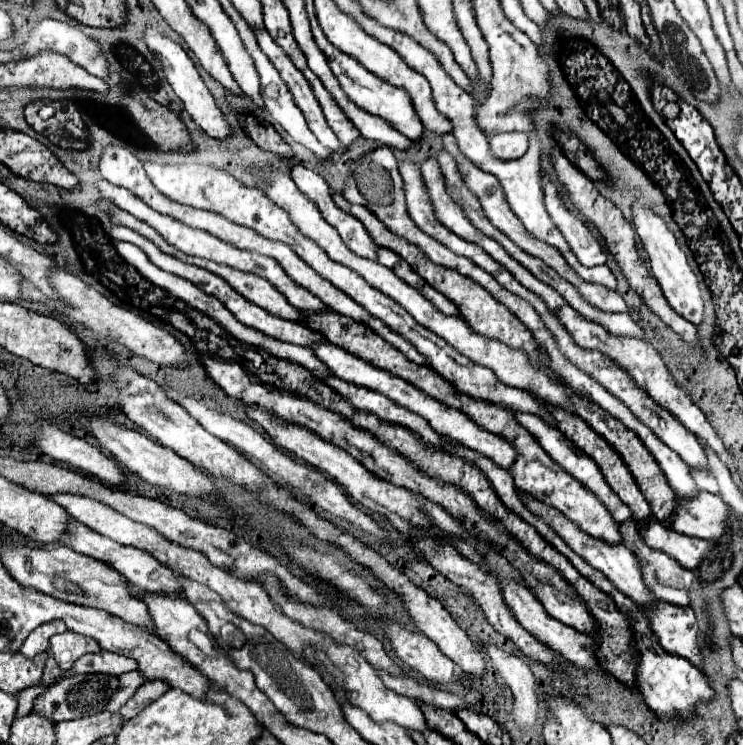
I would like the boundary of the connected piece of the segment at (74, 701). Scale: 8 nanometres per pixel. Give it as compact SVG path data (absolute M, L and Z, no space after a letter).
M98 673L98 675L72 675L56 681L50 685L36 701L32 711L38 711L38 715L46 715L46 719L54 719L54 723L64 721L64 719L80 719L86 715L96 715L100 713L106 703L110 701L110 695L116 691L118 679Z

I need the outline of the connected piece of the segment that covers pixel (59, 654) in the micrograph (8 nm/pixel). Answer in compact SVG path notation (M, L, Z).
M64 631L50 639L50 651L52 651L58 667L62 671L68 671L68 667L74 665L74 661L80 659L82 655L98 653L100 645L90 637L82 637L74 631Z

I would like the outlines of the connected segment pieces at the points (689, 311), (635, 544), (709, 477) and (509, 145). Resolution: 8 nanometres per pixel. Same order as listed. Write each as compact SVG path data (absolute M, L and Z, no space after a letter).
M640 201L634 203L634 225L636 225L636 233L642 241L644 251L648 253L650 259L650 269L654 273L654 277L660 281L660 287L664 291L664 297L668 299L670 307L684 317L686 321L700 325L702 323L702 313L704 313L704 303L702 303L702 295L700 295L700 287L698 287L698 279L692 273L686 255L682 253L682 249L678 247L678 243L674 245L674 235L672 231L666 227L666 223L654 215L648 207L644 207Z
M630 517L630 523L618 523L618 531L622 535L622 545L630 547L630 551L634 551L640 567L642 567L642 577L646 579L646 587L650 587L650 591L654 591L656 599L686 607L688 605L688 589L692 585L692 571L686 571L676 559L672 559L670 555L650 549L644 539L640 537L638 529L636 529L636 521Z
M688 467L690 475L694 477L694 483L698 485L700 491L710 491L710 493L718 493L718 483L714 479L712 473L704 471L704 469L698 469L698 467Z
M504 133L502 137L492 137L490 147L500 159L518 159L528 149L528 135L526 133Z

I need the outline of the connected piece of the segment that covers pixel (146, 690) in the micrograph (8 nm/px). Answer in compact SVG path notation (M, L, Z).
M150 681L138 687L138 691L132 695L132 699L126 701L126 705L120 707L120 715L122 719L132 719L134 715L138 715L146 705L150 705L152 701L156 701L158 697L162 697L168 691L168 683L164 681Z

